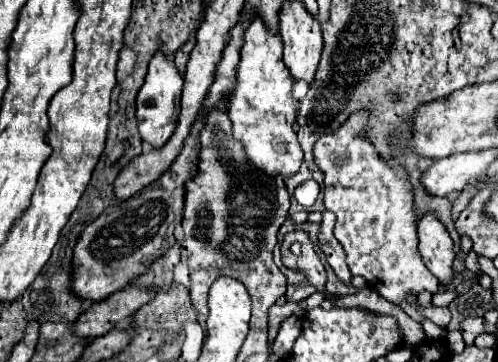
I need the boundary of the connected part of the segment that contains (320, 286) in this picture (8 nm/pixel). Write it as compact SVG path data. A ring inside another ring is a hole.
M292 230L292 232L288 232L288 234L284 236L282 262L284 262L288 268L294 268L294 270L302 272L302 274L306 276L306 280L308 280L320 294L326 296L326 300L332 300L332 302L334 302L334 300L338 298L338 296L328 294L328 292L324 290L324 286L326 286L326 270L324 270L324 266L322 266L322 262L320 262L320 256L318 256L316 250L314 250L314 244L312 244L308 232L304 232L304 230ZM292 242L300 242L300 244L302 244L302 254L300 254L300 256L294 256L294 254L288 250Z

